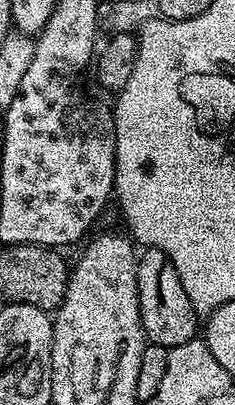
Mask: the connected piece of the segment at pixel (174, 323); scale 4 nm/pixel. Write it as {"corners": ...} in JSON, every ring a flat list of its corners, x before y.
{"corners":[[145,249,139,255,136,264,138,280,138,304,140,305,140,323,144,329,144,337,151,345,174,347,186,344,197,337,196,321,198,315,194,304,190,304,190,296,182,288,182,280,178,280,178,272,174,272,174,264,166,256,166,252]]}

